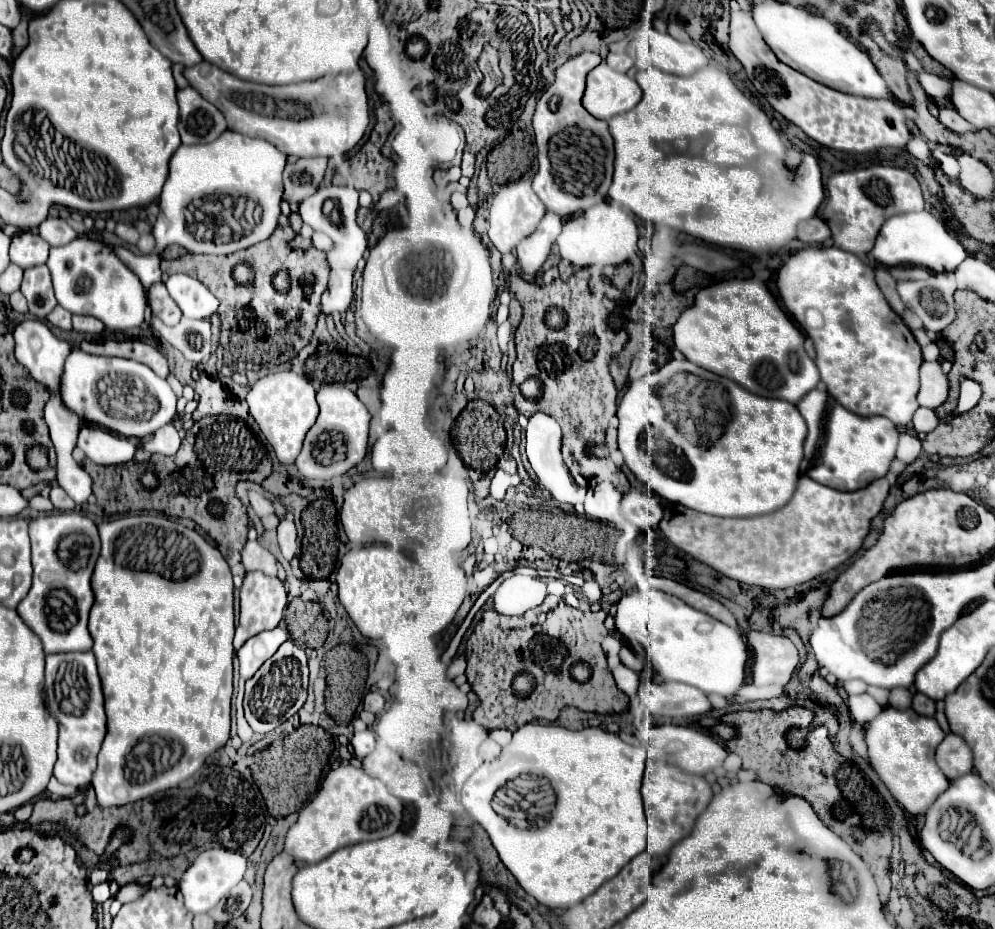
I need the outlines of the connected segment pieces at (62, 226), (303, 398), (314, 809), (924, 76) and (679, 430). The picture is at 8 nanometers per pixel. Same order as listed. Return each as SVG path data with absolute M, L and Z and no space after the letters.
M49 217L39 225L39 235L41 239L45 239L49 245L63 245L69 243L71 239L77 237L77 233L63 221L57 217Z
M293 371L271 373L267 377L261 377L251 387L251 391L247 393L247 405L249 405L249 415L257 421L261 433L271 443L277 459L281 463L295 463L301 451L305 433L311 429L311 425L319 415L313 385L305 377Z
M341 763L325 775L317 793L299 811L297 823L287 831L283 849L295 859L295 863L317 863L345 845L397 833L401 819L403 803L389 795L387 787L383 787L379 779L369 777L361 767Z
M921 71L919 73L919 83L923 85L925 93L931 99L935 99L939 105L947 105L949 103L951 89L953 89L953 81L943 79L943 77L937 77L937 75L931 75L927 71Z
M671 359L659 371L633 381L619 401L617 419L619 451L623 453L625 463L639 463L639 459L643 459L639 447L647 447L647 439L651 439L655 431L659 431L663 439L671 439L671 447L683 455L683 495L671 495L679 505L717 517L755 517L783 507L795 491L799 465L803 461L803 441L807 435L807 425L799 411L795 411L795 405L753 395L735 381L719 377L685 359Z

